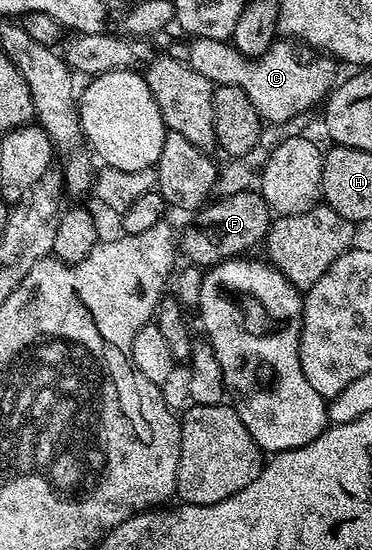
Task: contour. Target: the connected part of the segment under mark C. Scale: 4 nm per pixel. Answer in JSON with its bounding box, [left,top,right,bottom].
[184,36,335,124]

